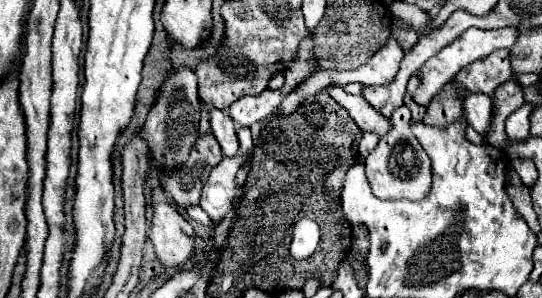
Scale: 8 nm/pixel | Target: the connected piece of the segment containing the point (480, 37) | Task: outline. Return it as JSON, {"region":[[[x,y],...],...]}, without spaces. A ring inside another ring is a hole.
{"region":[[[504,27],[504,29],[468,29],[464,31],[460,37],[456,37],[450,45],[446,45],[438,55],[434,55],[432,59],[428,59],[422,69],[420,69],[420,85],[416,89],[414,95],[436,95],[464,65],[482,59],[484,55],[490,55],[496,49],[510,49],[516,39],[518,39],[520,31],[516,27]]]}

